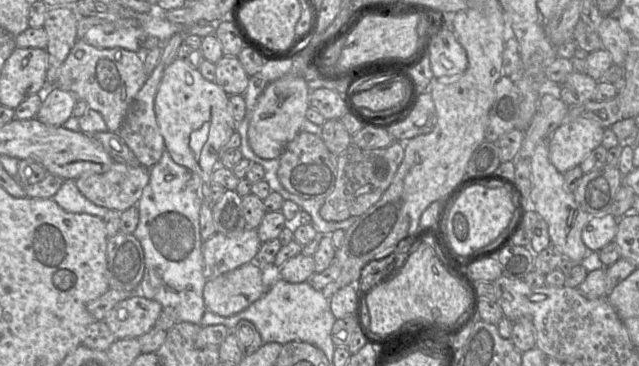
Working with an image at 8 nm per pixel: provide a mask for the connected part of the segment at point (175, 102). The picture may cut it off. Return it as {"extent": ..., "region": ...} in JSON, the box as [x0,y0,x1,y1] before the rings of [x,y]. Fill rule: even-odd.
{"extent":[154,58,236,203],"region":[[[175,58],[164,71],[154,110],[166,150],[175,163],[196,173],[202,180],[201,198],[209,203],[211,174],[220,165],[219,151],[236,131],[229,95],[215,82],[206,80],[197,68]]]}

